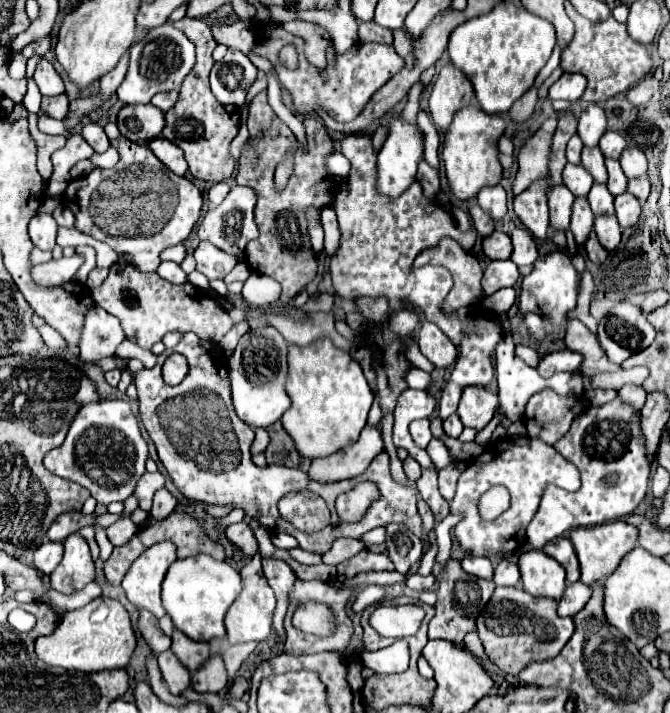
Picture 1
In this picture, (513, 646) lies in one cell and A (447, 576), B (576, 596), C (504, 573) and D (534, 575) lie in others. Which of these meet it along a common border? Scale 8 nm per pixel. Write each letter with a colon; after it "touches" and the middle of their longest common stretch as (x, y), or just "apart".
A: touches (483, 607)
B: touches (558, 612)
C: touches (509, 585)
D: touches (537, 596)

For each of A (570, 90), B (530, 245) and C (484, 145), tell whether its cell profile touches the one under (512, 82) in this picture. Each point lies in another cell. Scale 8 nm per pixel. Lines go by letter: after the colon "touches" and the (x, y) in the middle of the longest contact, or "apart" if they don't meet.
A: apart
B: apart
C: touches (486, 111)

